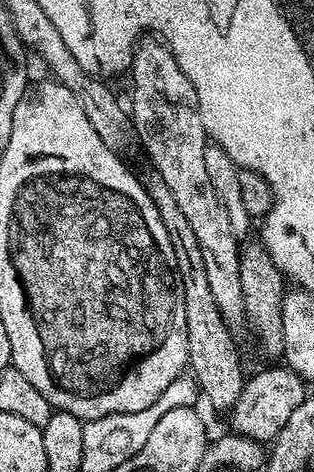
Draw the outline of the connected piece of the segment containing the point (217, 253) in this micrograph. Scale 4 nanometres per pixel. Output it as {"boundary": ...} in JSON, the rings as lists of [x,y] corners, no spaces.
{"boundary":[[[143,37],[135,44],[131,58],[131,103],[129,114],[135,125],[138,142],[151,158],[154,174],[169,185],[169,193],[177,200],[177,206],[185,213],[193,229],[201,255],[204,257],[205,274],[209,281],[213,301],[220,310],[224,322],[231,329],[244,322],[245,301],[241,297],[241,273],[239,272],[240,240],[229,225],[229,215],[221,197],[209,182],[205,170],[205,149],[209,136],[201,121],[201,109],[197,93],[177,65],[173,53],[159,37]]]}

